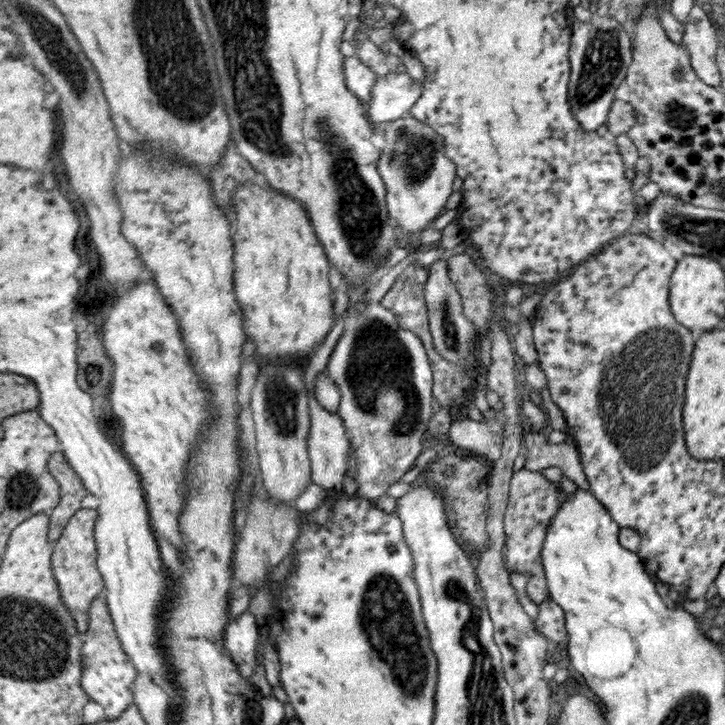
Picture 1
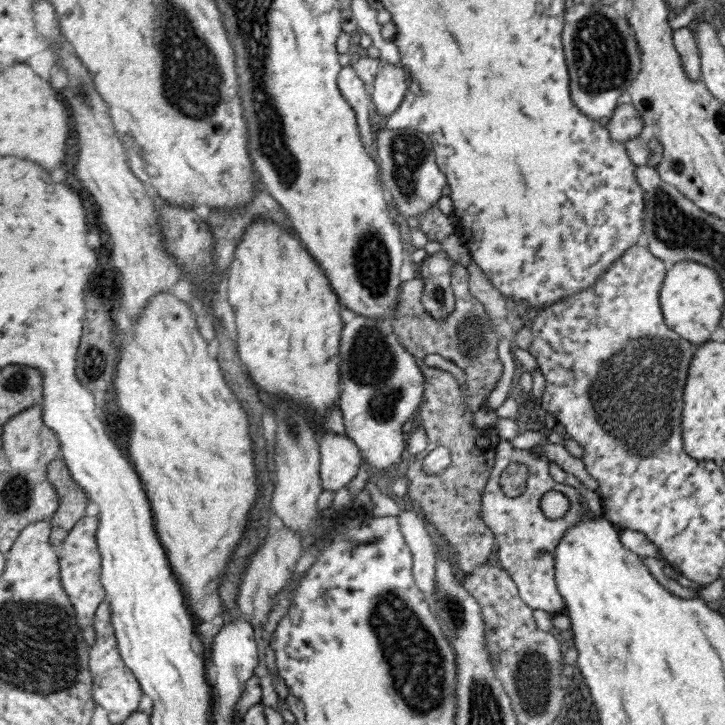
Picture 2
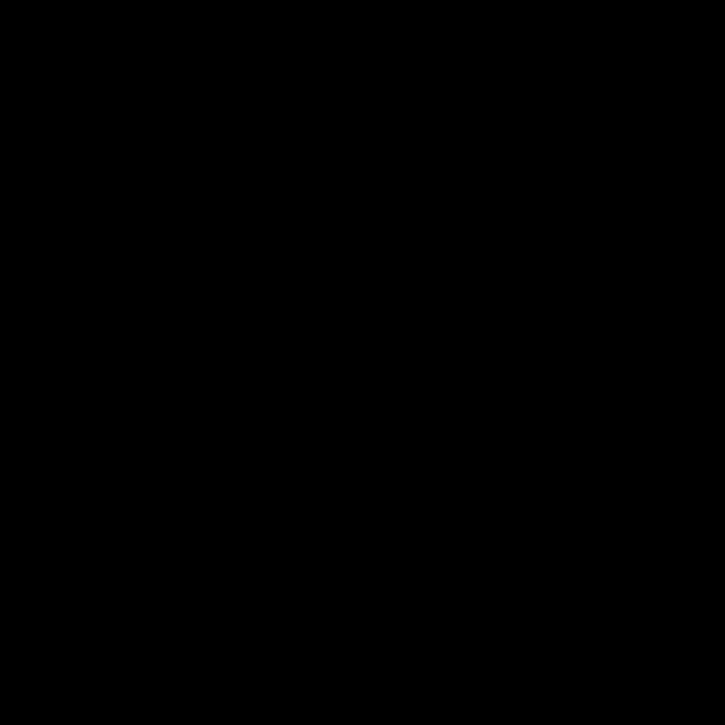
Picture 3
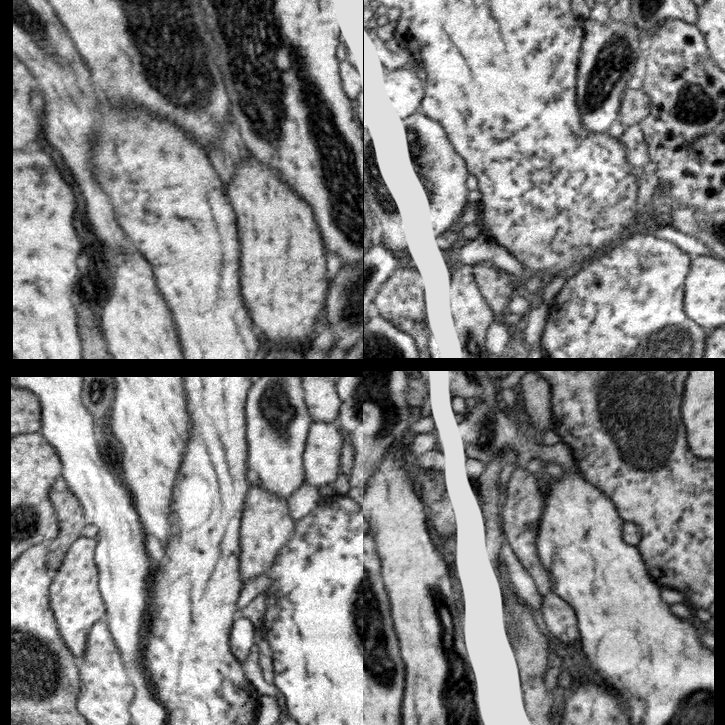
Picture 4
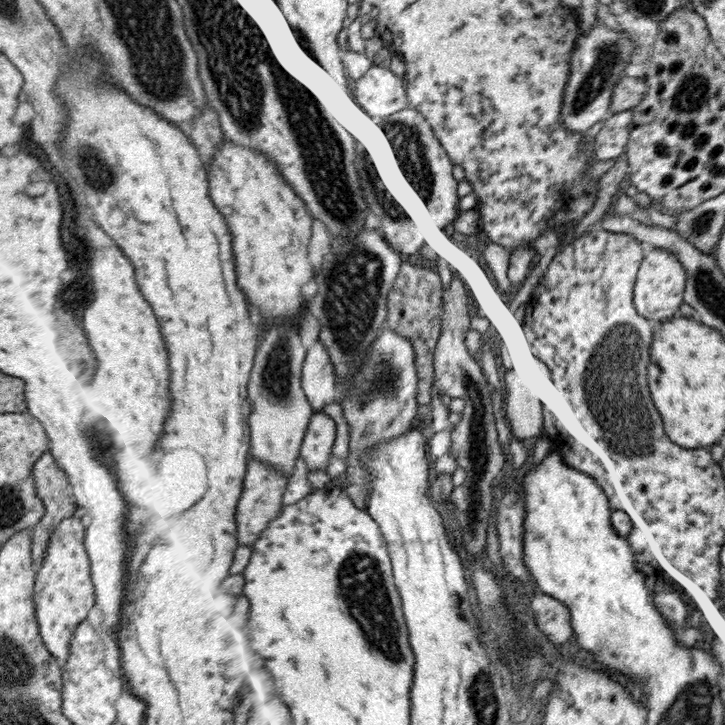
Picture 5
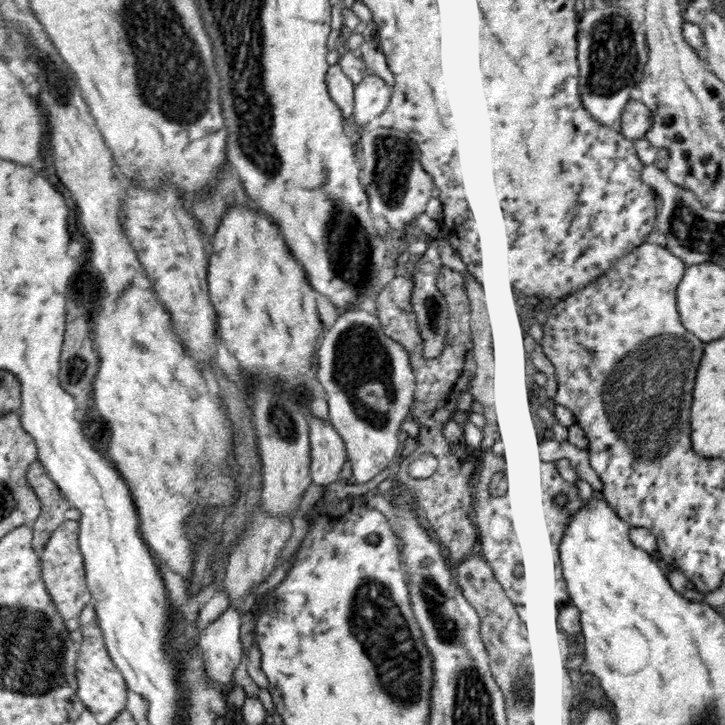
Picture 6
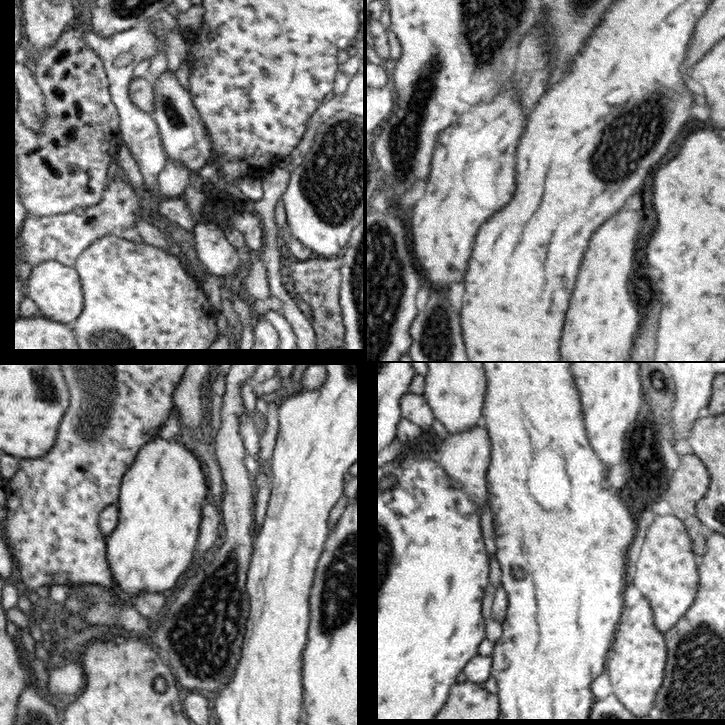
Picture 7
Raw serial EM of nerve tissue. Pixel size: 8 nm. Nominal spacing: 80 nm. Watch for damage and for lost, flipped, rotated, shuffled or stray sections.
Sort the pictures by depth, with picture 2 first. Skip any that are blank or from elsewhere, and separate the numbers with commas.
2, 6, 1, 4, 5, 7

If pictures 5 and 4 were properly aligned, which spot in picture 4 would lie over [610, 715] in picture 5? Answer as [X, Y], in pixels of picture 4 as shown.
[615, 720]

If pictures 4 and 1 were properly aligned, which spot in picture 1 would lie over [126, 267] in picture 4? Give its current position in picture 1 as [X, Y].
[123, 280]

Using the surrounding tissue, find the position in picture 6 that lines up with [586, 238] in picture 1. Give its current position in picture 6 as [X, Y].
[597, 246]

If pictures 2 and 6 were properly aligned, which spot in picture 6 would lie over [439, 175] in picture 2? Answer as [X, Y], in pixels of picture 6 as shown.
[425, 177]

